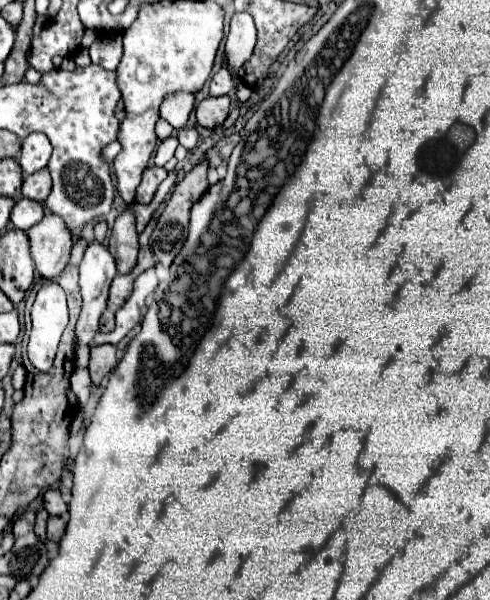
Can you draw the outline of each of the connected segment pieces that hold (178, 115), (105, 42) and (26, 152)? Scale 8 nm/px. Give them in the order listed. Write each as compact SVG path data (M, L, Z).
M175 91L165 95L167 99L163 99L161 103L161 117L175 129L181 131L187 123L187 117L193 109L193 93L187 91Z
M99 33L97 39L93 41L93 45L89 47L91 53L91 61L105 67L105 69L117 69L117 65L121 63L123 57L123 37L113 35L113 33Z
M31 133L23 139L19 165L23 167L25 175L31 175L33 171L43 169L49 163L49 157L51 157L51 143L47 141L47 135Z

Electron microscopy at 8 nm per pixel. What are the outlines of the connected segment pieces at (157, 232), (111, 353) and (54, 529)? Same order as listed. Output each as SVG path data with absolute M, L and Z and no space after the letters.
M201 161L197 163L189 173L185 173L185 177L175 185L173 193L167 197L165 205L163 205L163 213L157 219L157 225L151 233L151 249L155 255L155 261L163 267L169 267L175 259L175 255L181 251L183 241L187 237L187 225L189 225L189 209L193 207L193 203L207 191L209 183L207 183L207 169L209 169L209 161Z
M97 345L91 349L91 359L89 359L89 373L91 373L91 381L95 385L99 385L109 371L113 369L113 365L117 363L115 359L115 345Z
M49 517L47 521L47 539L51 541L59 541L65 533L65 519L63 517Z

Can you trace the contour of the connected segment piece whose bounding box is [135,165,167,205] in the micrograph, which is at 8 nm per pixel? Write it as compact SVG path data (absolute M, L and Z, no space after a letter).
M155 165L147 167L147 169L143 171L143 179L141 179L139 187L137 187L137 197L135 197L135 201L137 201L137 203L143 203L143 205L151 203L155 191L157 191L157 187L159 187L159 183L161 183L165 177L167 177L167 171L165 171L163 167L155 167Z

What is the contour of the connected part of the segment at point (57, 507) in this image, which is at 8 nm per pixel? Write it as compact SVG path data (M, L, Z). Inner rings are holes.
M49 489L43 495L43 507L45 507L45 511L49 515L63 515L63 513L67 513L67 505L63 503L59 489Z

